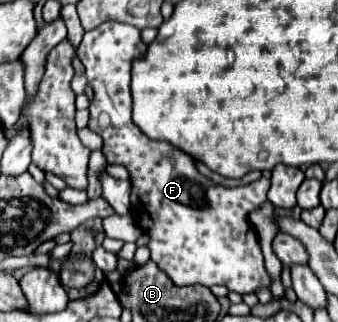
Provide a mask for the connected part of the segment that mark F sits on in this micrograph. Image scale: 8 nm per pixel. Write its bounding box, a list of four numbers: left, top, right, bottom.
[77,21,271,293]

